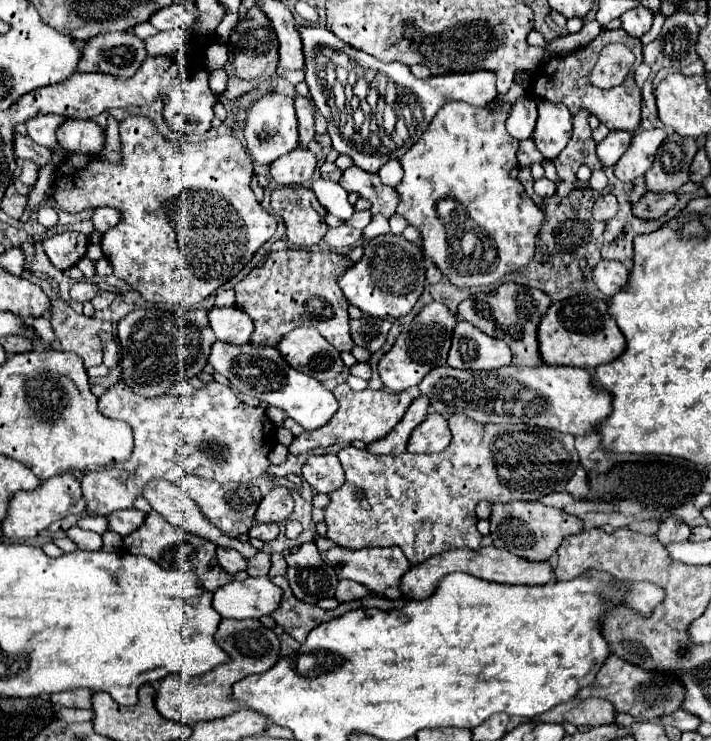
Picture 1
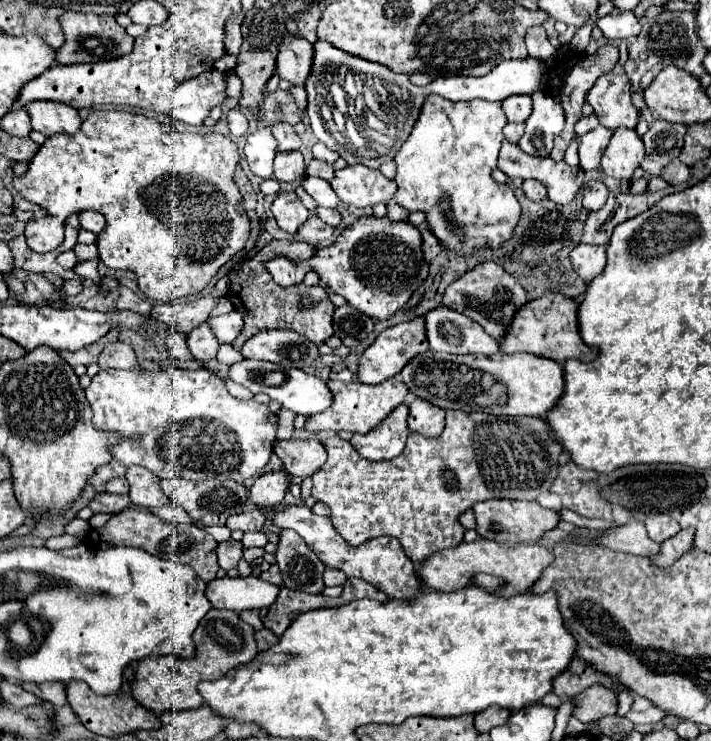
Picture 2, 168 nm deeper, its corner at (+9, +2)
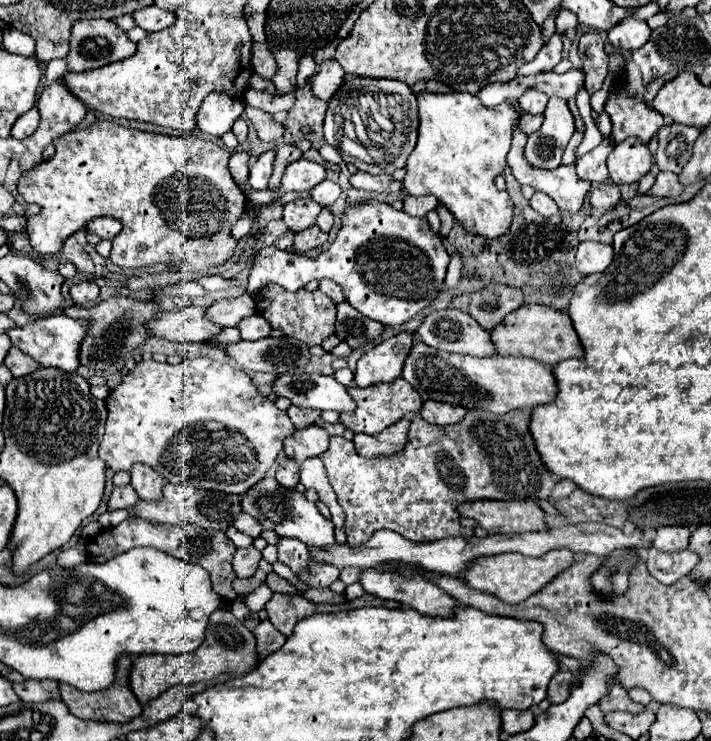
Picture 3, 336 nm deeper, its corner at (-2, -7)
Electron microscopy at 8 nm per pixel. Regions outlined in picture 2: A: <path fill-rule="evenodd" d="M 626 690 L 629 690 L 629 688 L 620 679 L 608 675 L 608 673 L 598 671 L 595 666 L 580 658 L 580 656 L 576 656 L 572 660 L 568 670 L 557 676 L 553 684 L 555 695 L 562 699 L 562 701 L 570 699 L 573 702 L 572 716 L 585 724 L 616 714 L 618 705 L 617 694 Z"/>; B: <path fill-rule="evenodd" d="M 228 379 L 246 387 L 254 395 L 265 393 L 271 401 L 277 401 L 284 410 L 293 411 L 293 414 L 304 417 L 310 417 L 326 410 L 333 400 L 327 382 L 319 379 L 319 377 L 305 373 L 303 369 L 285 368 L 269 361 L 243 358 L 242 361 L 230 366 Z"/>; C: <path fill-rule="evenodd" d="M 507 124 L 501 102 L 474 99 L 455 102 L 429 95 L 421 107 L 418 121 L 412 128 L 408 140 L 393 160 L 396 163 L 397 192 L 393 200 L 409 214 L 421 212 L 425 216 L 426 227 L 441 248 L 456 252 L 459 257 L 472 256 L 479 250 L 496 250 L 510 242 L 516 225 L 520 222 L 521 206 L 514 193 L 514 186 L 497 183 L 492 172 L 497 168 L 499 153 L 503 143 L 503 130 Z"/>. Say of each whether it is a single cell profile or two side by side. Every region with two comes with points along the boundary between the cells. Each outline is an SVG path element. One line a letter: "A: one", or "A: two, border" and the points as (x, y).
A: two, border (617, 693), (609, 687), (596, 684), (581, 690), (570, 699)
B: one
C: one

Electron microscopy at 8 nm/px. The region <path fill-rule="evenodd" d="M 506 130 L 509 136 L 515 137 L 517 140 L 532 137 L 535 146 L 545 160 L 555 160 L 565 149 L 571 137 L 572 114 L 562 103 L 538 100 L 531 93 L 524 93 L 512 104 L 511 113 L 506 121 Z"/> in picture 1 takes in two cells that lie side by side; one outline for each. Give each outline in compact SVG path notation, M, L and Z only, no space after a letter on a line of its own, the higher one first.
M531 93L521 94L512 104L512 110L506 121L509 136L525 140L533 136L538 118L536 98Z
M537 99L536 103L538 118L532 138L545 160L555 160L571 137L572 114L559 102Z

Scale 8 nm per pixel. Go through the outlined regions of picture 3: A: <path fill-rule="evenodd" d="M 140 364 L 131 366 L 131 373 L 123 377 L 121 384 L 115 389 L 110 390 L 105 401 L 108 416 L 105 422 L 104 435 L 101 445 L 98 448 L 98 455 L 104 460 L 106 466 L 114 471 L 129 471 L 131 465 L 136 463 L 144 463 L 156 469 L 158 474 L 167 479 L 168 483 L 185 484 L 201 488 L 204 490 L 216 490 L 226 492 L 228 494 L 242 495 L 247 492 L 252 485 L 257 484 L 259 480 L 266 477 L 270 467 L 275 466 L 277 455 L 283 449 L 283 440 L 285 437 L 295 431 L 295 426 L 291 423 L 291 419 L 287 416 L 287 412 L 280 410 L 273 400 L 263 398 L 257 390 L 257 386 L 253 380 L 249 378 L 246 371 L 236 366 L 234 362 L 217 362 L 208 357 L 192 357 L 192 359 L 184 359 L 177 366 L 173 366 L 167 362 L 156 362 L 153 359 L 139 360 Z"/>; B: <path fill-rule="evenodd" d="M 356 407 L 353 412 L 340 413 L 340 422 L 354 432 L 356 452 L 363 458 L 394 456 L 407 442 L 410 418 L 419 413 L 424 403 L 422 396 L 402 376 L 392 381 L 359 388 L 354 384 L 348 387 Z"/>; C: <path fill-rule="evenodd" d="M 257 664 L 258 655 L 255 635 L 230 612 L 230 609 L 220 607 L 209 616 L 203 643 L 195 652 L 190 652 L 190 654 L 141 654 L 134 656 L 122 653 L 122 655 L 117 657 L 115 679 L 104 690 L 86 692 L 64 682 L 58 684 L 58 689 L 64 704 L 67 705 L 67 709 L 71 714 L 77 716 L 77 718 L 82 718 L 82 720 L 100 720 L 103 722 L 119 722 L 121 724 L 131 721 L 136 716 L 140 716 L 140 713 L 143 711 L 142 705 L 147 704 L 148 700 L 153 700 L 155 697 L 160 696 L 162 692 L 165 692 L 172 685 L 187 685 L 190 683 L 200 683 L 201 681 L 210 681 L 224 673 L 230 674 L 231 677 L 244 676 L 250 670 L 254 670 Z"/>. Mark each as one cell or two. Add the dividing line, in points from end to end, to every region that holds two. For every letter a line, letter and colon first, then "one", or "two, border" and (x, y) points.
A: one
B: two, border (409, 418), (402, 417), (377, 433), (371, 434), (363, 431), (355, 433)
C: two, border (133, 656), (128, 672), (128, 683), (132, 694), (142, 704)

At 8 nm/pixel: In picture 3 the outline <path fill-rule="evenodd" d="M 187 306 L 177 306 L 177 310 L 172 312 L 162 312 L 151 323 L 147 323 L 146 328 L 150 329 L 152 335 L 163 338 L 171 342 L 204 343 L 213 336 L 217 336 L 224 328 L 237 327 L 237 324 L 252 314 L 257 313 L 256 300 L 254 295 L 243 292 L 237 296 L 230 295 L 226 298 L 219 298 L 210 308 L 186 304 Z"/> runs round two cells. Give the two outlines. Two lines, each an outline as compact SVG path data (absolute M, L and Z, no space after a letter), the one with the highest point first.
M243 292L237 296L230 295L219 298L210 308L206 309L207 316L220 324L222 328L237 327L237 324L252 314L257 313L254 295Z
M186 304L172 312L162 312L146 328L152 335L171 342L204 343L224 328L207 316L206 308Z

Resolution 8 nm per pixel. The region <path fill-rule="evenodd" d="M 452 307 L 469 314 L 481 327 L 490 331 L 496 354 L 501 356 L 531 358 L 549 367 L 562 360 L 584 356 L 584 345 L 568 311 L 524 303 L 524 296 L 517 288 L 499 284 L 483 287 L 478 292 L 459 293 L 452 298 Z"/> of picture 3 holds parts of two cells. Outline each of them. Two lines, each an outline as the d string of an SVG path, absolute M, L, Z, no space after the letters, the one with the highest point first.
M501 284L483 287L478 292L459 293L452 298L452 307L469 314L488 331L523 304L520 290Z
M527 304L510 312L490 330L496 354L506 357L526 357L545 366L555 366L562 360L584 356L581 344L568 311L555 310L541 304Z

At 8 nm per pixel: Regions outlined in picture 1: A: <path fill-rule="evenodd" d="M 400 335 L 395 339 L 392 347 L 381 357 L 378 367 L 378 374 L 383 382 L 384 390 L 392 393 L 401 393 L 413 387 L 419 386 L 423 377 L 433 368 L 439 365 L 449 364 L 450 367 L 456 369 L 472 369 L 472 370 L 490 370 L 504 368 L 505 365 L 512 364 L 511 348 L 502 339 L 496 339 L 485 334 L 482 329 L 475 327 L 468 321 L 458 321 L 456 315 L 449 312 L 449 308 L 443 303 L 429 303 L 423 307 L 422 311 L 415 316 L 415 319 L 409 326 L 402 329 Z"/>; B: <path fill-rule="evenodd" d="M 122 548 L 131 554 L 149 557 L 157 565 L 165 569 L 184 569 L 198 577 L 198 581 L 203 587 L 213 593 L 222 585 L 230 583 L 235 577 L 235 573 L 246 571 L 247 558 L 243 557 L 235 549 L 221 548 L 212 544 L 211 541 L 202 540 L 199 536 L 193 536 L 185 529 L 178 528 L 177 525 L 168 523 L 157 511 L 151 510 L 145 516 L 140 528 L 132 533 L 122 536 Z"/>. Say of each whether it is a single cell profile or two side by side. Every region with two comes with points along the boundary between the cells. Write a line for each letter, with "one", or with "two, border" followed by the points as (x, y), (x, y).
A: two, border (458, 321), (452, 327), (450, 344), (446, 355), (447, 363)
B: two, border (218, 547), (215, 550), (216, 559), (220, 566), (232, 575)

